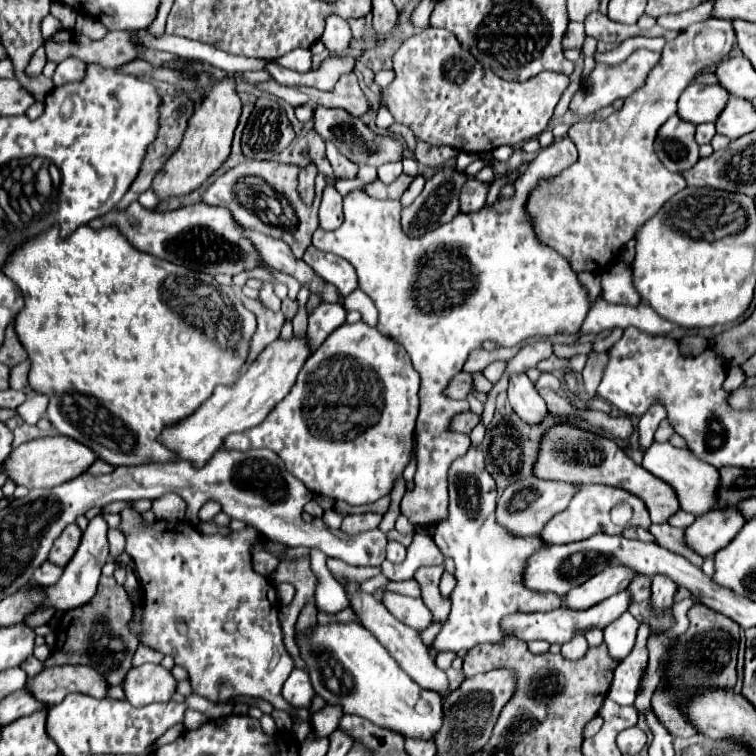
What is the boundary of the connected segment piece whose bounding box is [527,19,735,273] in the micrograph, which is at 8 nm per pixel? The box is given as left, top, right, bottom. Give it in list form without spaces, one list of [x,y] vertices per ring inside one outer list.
[[[709,19],[705,23],[689,25],[673,41],[665,43],[661,61],[649,73],[647,83],[641,89],[637,89],[633,95],[629,95],[619,111],[611,113],[607,119],[599,123],[595,121],[573,123],[567,135],[579,149],[577,163],[565,169],[557,179],[541,183],[539,189],[529,197],[527,211],[535,219],[537,237],[547,247],[565,255],[565,259],[569,259],[571,267],[577,273],[603,271],[605,265],[619,253],[619,249],[637,235],[637,231],[645,225],[645,221],[651,219],[665,205],[667,199],[671,199],[675,193],[679,193],[685,187],[685,179],[681,179],[679,173],[667,171],[663,163],[657,159],[653,151],[653,139],[657,135],[657,127],[661,127],[665,119],[677,113],[677,99],[685,91],[685,87],[691,83],[691,79],[697,73],[719,63],[723,57],[727,57],[733,43],[735,43],[735,35],[733,35],[731,21]]]

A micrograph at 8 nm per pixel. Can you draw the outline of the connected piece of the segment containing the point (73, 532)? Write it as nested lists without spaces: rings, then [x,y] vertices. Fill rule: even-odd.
[[[73,523],[73,525],[65,527],[63,535],[55,541],[53,551],[49,551],[47,561],[55,563],[57,567],[65,567],[65,563],[69,563],[69,559],[75,555],[79,543],[81,543],[81,529]]]

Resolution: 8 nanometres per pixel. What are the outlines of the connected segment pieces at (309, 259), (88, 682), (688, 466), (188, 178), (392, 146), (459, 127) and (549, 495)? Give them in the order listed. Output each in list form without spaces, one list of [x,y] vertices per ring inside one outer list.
[[[313,245],[305,251],[303,261],[309,267],[313,267],[313,271],[317,271],[317,275],[321,275],[321,279],[325,279],[327,283],[333,283],[343,297],[357,289],[357,275],[349,261],[345,261],[333,253],[319,251]]]
[[[81,665],[43,667],[41,673],[27,679],[25,689],[43,703],[57,705],[67,693],[83,693],[91,697],[107,697],[107,685],[97,671]]]
[[[655,441],[653,447],[649,449],[649,459],[643,459],[641,465],[651,475],[655,475],[657,479],[665,481],[667,485],[671,485],[675,489],[683,511],[701,515],[705,511],[711,511],[713,507],[723,507],[721,503],[717,503],[717,495],[713,495],[713,491],[717,491],[717,469],[713,465],[701,461],[699,457],[695,457],[689,449],[677,449],[671,443]]]
[[[229,77],[215,83],[205,93],[205,101],[193,113],[193,119],[189,119],[189,131],[185,131],[185,139],[177,149],[177,155],[173,155],[173,159],[169,159],[169,163],[165,163],[165,167],[153,179],[151,189],[161,201],[193,193],[227,161],[239,115],[241,115],[241,101],[235,91],[235,79]]]
[[[315,105],[315,113],[313,113],[313,123],[317,133],[327,139],[333,141],[339,151],[351,159],[357,165],[373,165],[379,167],[383,163],[389,161],[399,161],[401,159],[401,151],[403,151],[403,143],[397,137],[383,137],[383,135],[375,135],[373,131],[369,131],[369,127],[359,119],[349,115],[345,109],[329,109],[323,105]]]
[[[427,27],[403,43],[393,55],[393,71],[395,79],[381,91],[381,103],[393,119],[409,127],[417,139],[429,145],[449,145],[465,153],[489,153],[501,145],[517,145],[541,135],[569,85],[569,77],[561,73],[541,73],[523,83],[503,81],[493,71],[483,71],[483,65],[461,47],[451,31],[437,27]]]
[[[537,477],[521,479],[521,481],[505,487],[501,497],[497,499],[497,509],[495,509],[497,523],[511,535],[523,535],[523,537],[537,535],[537,531],[541,531],[541,527],[553,515],[557,515],[557,511],[563,511],[567,507],[569,499],[573,497],[573,491],[575,491],[575,485],[571,485],[571,483],[543,481]]]

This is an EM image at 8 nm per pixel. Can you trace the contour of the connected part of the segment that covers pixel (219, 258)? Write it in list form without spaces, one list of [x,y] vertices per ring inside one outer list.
[[[135,201],[123,211],[109,211],[107,215],[93,219],[89,225],[93,229],[115,225],[121,229],[121,233],[127,237],[127,241],[135,249],[155,255],[175,265],[189,267],[193,271],[205,271],[209,275],[227,273],[233,277],[241,271],[255,269],[259,267],[259,263],[263,263],[263,257],[259,255],[251,239],[243,235],[241,225],[233,219],[227,207],[213,207],[207,203],[197,203],[197,205],[179,207],[175,211],[157,213],[157,211],[149,211],[141,207]]]

